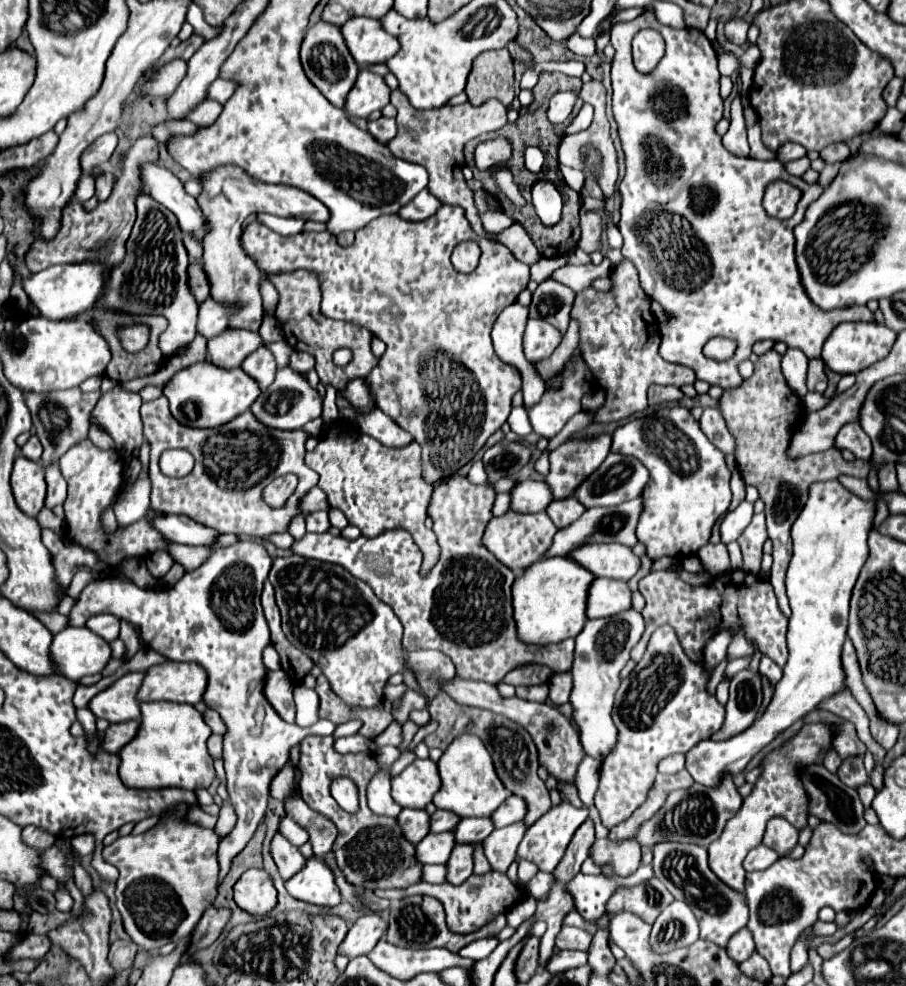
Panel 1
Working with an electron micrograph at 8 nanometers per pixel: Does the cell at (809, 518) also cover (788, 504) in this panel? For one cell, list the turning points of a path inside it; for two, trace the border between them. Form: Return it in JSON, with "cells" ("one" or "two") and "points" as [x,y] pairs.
{"cells":"two","points":[[787,595],[785,578],[793,551],[791,528],[808,502],[810,487],[817,482],[838,480]]}

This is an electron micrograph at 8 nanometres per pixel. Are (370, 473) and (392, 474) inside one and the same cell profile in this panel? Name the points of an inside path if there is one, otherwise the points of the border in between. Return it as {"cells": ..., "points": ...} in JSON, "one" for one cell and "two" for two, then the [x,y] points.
{"cells":"one","points":[[381,475]]}

